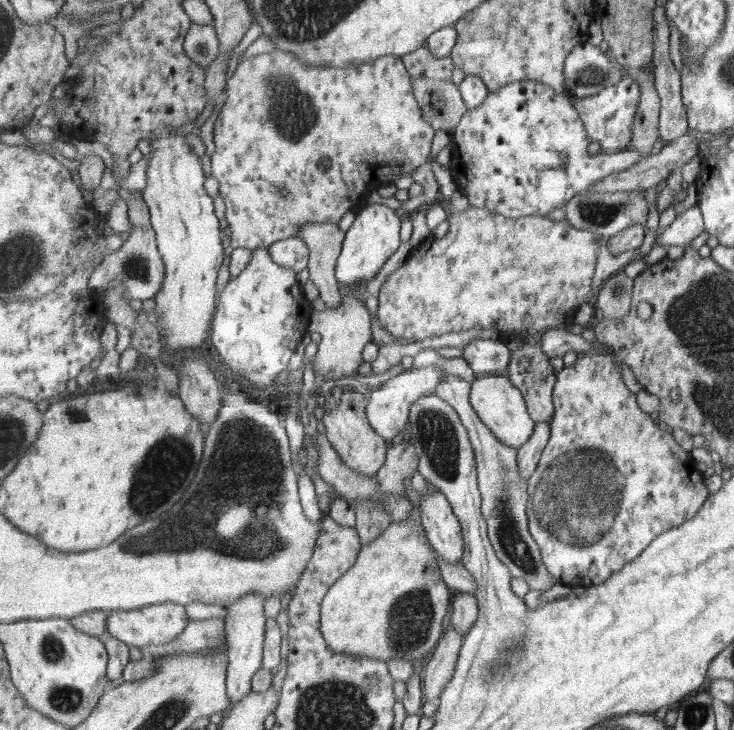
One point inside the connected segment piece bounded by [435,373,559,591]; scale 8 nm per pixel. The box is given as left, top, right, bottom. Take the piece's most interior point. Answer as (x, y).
(505, 495)

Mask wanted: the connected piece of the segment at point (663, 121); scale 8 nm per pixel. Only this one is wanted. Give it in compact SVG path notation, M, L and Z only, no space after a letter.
M655 6L653 10L653 19L655 19L655 52L653 56L653 66L655 71L655 86L661 97L661 114L660 114L660 136L663 144L669 144L671 141L685 136L689 130L689 119L687 109L682 97L682 76L681 72L677 71L675 64L669 56L669 38L671 38L671 30L667 26L666 8Z

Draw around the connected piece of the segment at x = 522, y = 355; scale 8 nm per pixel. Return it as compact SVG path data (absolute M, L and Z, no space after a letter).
M529 341L517 350L513 350L513 358L507 370L508 377L526 397L528 411L536 423L551 422L555 414L554 388L558 382L558 372L553 369L549 356L538 345Z

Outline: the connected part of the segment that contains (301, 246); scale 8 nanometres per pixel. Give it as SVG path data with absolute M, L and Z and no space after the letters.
M291 237L267 247L272 260L280 266L291 268L295 272L301 272L308 268L310 262L309 245L301 237Z

